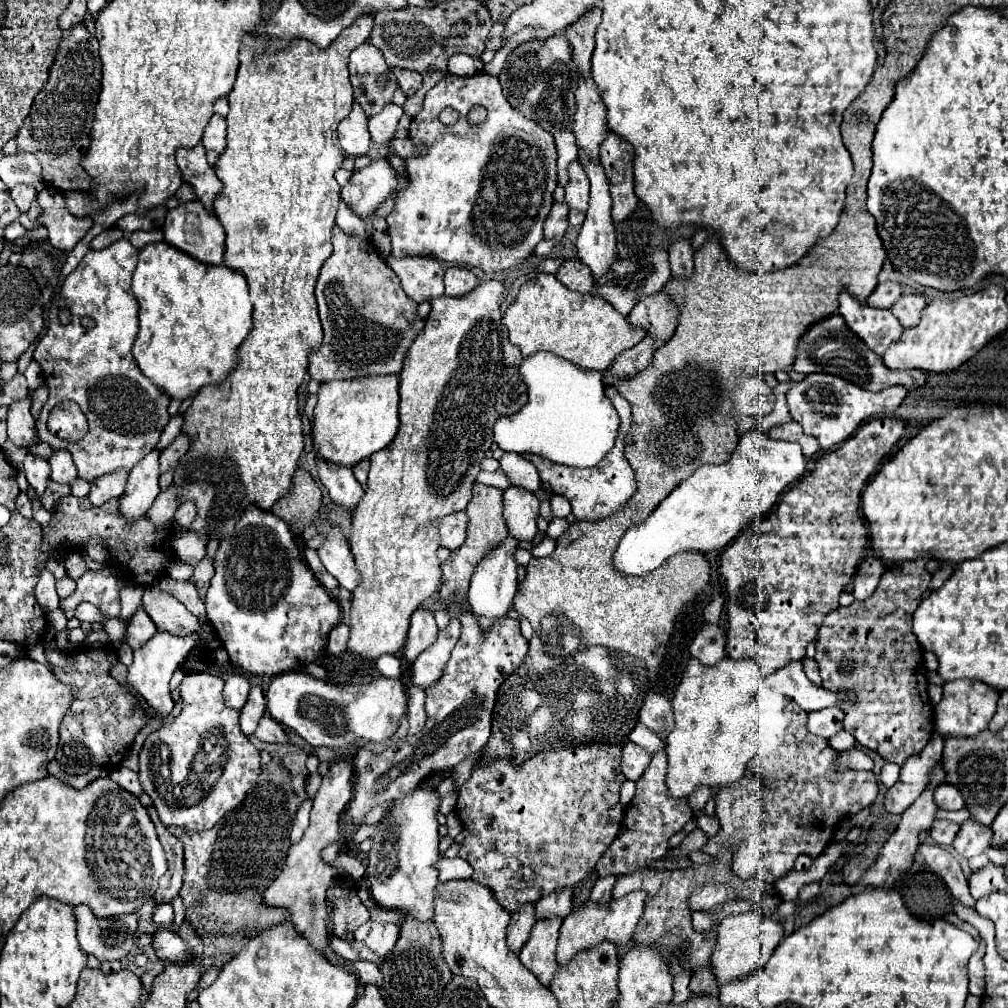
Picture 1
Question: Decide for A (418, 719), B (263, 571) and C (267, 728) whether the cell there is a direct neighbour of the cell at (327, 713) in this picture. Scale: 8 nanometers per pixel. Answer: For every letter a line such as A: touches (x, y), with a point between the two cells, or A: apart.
A: touches (407, 701)
B: touches (290, 670)
C: touches (276, 720)

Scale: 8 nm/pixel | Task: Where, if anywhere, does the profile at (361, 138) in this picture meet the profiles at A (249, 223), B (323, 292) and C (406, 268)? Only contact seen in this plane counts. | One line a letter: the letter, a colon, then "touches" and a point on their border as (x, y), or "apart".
A: touches (338, 131)
B: apart
C: apart

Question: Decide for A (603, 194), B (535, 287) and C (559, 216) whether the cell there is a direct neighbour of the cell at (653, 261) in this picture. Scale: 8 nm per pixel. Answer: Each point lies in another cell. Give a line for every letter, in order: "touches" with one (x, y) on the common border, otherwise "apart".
A: touches (607, 271)
B: touches (609, 304)
C: apart

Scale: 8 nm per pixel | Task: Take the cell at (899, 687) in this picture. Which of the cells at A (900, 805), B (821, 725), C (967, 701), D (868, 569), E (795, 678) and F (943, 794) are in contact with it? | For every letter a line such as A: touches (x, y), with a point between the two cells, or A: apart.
A: touches (920, 750)
B: touches (843, 717)
C: touches (934, 720)
D: touches (872, 592)
E: touches (834, 692)
F: apart

